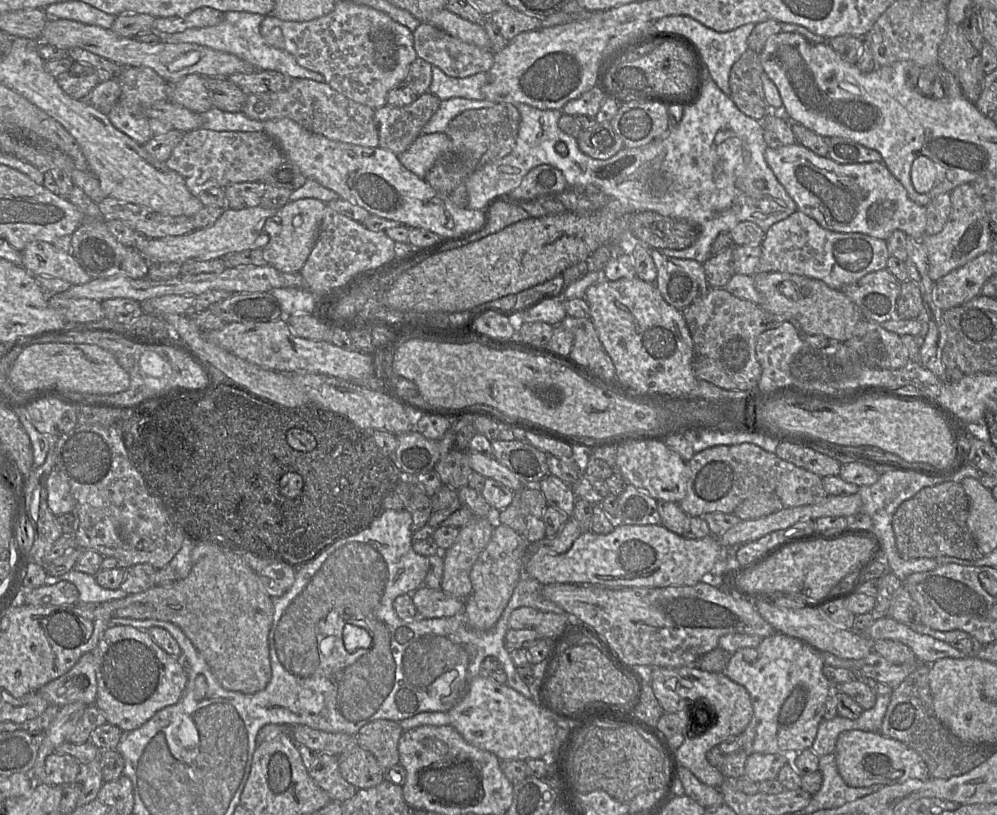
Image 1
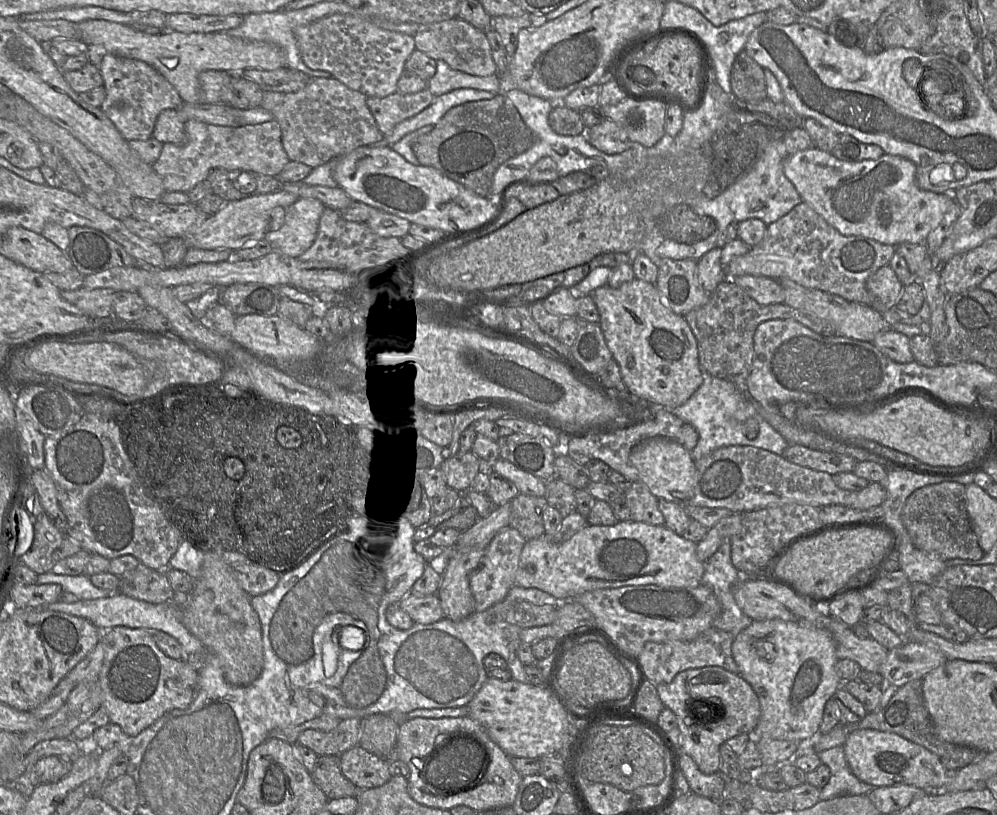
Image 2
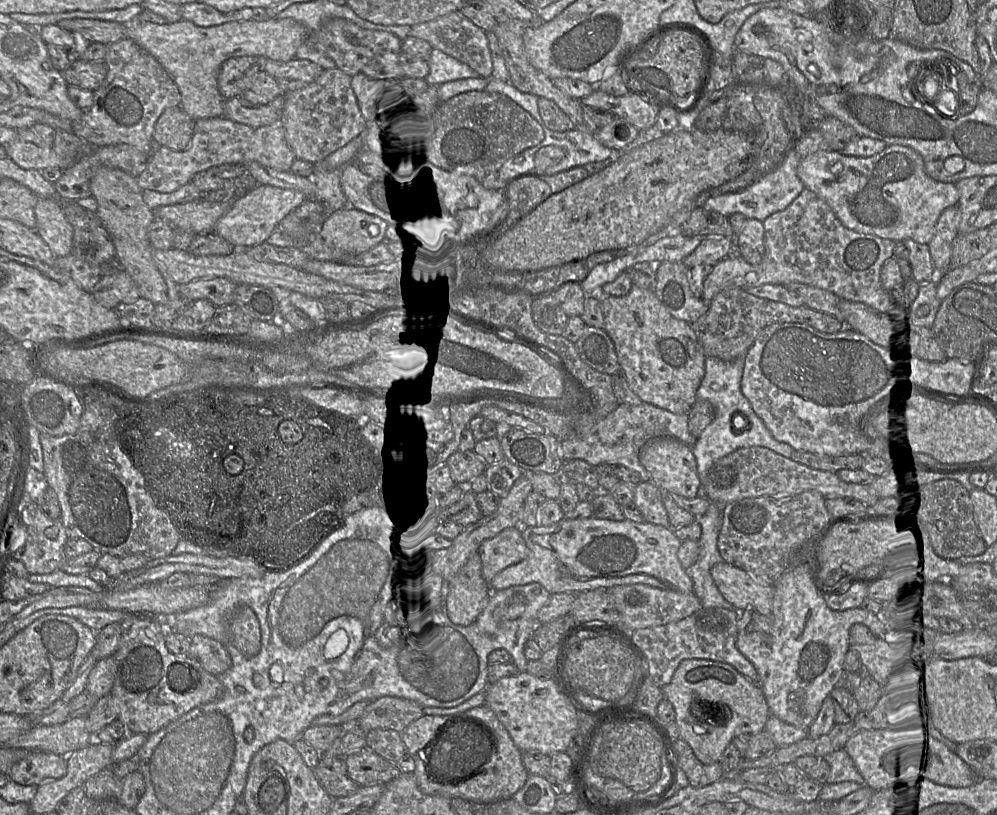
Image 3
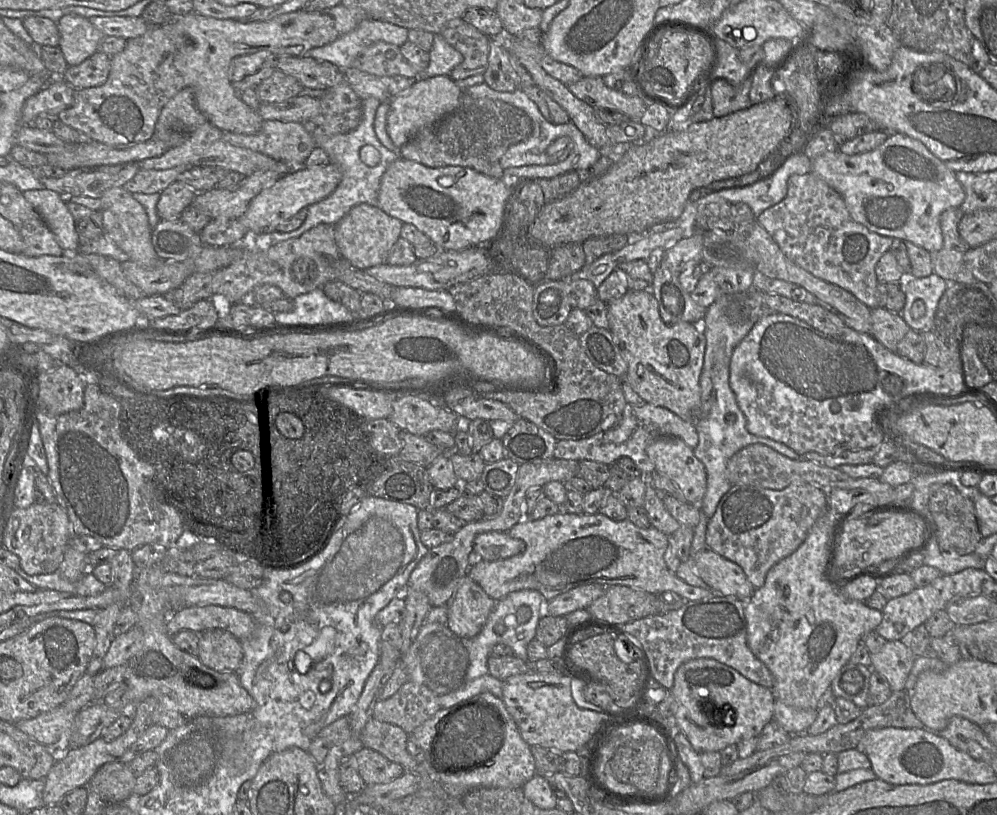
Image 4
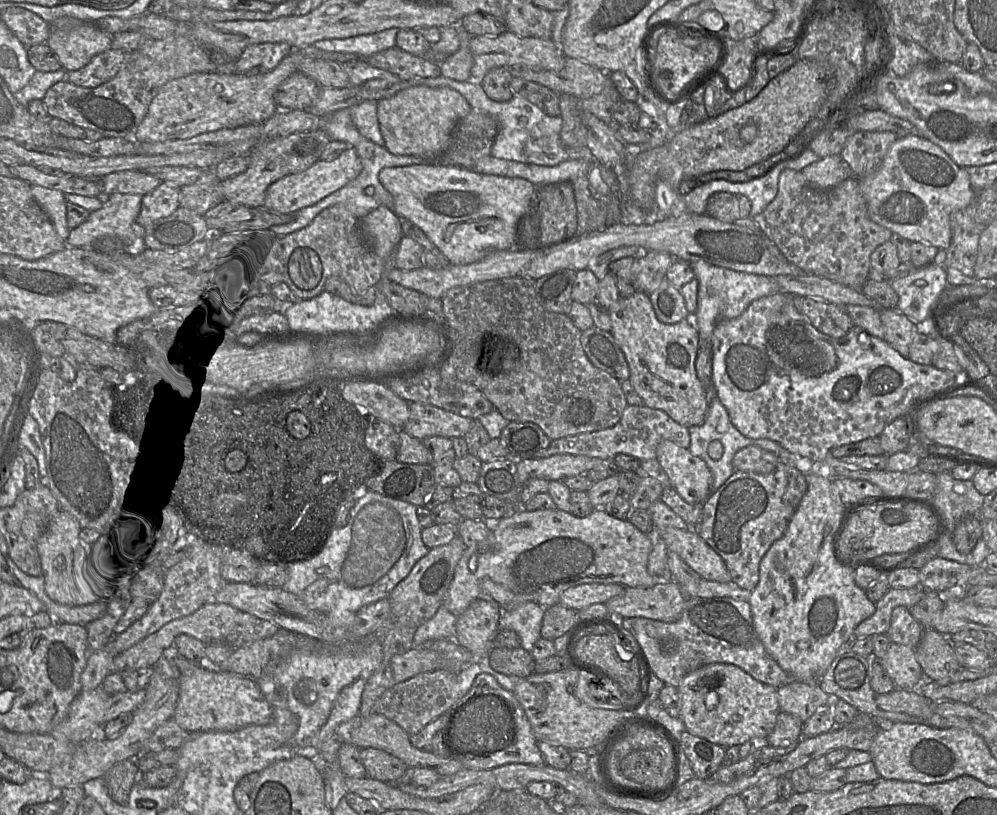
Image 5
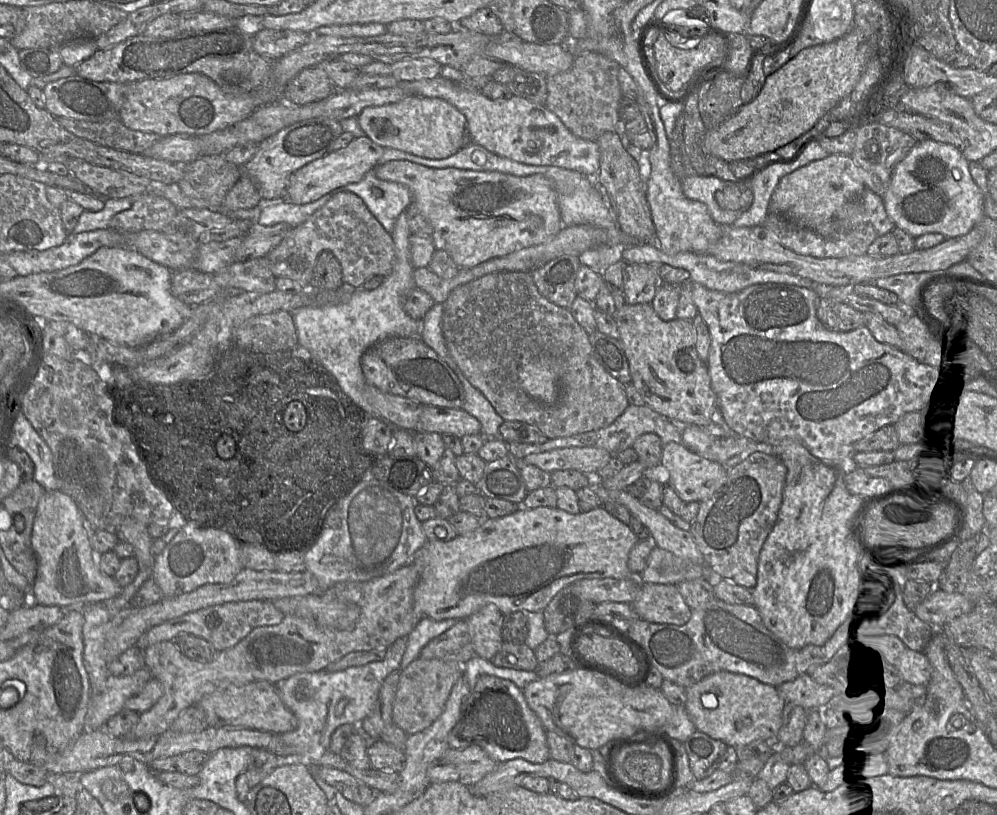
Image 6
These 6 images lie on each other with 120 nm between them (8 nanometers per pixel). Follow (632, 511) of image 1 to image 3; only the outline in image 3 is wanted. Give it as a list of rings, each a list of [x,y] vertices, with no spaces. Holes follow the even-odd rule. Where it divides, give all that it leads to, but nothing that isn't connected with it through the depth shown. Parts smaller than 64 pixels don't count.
[[[641,481],[635,486],[633,503],[641,512],[645,522],[670,527],[662,502],[662,490],[651,481]]]

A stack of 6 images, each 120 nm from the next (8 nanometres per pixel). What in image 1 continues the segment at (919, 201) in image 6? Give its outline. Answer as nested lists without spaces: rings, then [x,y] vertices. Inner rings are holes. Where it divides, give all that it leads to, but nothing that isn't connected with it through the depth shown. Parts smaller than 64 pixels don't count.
[[[798,143],[778,148],[767,147],[765,160],[796,203],[797,209],[827,230],[862,233],[882,240],[886,240],[895,230],[901,230],[916,240],[921,240],[926,235],[926,207],[916,204],[908,197],[905,188],[883,162],[840,164],[827,156],[819,156]]]

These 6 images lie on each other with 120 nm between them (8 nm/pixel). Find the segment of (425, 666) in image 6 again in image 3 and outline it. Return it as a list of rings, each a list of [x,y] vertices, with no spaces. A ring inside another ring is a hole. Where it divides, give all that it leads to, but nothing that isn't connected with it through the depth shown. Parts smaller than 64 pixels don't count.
[[[383,696],[370,702],[358,719],[360,728],[368,733],[373,729],[402,732],[411,722],[424,715],[424,707],[413,700]]]

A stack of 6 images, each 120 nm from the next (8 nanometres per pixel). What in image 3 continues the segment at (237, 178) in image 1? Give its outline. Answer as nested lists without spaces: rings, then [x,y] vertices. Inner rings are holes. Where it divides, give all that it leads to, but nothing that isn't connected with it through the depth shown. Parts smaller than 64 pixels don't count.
[[[225,117],[204,118],[195,120],[192,140],[185,151],[176,152],[160,146],[136,180],[142,190],[171,193],[189,183],[195,174],[215,166],[256,161],[277,171],[290,171],[295,160],[281,123],[253,128]]]

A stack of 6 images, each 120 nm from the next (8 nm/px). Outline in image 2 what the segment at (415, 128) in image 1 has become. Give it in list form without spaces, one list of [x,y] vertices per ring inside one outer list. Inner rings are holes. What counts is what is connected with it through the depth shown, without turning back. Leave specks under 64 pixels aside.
[[[426,88],[411,94],[395,92],[386,97],[367,97],[366,103],[378,129],[385,136],[400,122],[427,108],[434,98]]]

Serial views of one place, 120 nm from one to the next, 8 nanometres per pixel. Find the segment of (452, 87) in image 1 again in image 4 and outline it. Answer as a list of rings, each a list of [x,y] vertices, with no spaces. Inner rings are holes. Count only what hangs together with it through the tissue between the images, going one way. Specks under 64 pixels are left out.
[[[440,33],[434,34],[434,43],[429,55],[428,67],[420,77],[449,76],[463,61],[463,56]]]

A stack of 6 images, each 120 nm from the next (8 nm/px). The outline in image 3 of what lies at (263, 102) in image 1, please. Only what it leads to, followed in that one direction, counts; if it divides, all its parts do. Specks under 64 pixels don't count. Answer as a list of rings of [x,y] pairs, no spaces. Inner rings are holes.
[[[326,69],[311,84],[288,92],[282,108],[281,125],[297,160],[316,164],[357,138],[367,127],[360,104],[352,89],[352,77],[340,69]]]

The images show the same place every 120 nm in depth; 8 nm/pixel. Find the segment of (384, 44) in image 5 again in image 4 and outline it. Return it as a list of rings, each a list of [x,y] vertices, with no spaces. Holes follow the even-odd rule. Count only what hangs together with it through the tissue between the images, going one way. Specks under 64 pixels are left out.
[[[366,18],[351,32],[329,44],[313,48],[308,55],[316,60],[328,61],[345,71],[373,43],[383,41],[400,47],[408,41],[408,31],[388,22]]]

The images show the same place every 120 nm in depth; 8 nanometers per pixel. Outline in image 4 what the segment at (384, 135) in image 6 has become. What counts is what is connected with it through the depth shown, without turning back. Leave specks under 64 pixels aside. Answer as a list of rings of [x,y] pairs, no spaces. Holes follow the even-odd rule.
[[[449,76],[419,77],[406,90],[389,102],[387,133],[397,148],[417,135],[421,130],[435,125],[440,119],[454,111],[462,98],[463,90]]]

